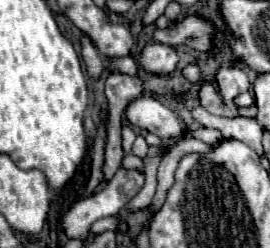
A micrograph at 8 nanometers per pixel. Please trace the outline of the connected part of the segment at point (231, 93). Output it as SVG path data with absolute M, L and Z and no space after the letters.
M221 66L215 80L217 80L217 86L219 86L219 94L223 96L223 102L231 108L235 108L233 98L251 88L247 74L241 68L235 68L235 66Z

